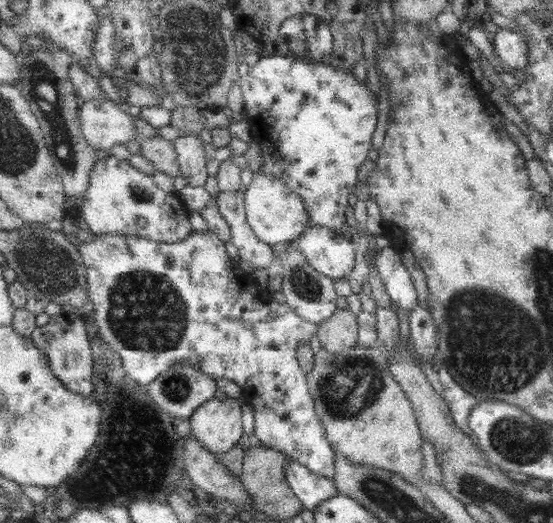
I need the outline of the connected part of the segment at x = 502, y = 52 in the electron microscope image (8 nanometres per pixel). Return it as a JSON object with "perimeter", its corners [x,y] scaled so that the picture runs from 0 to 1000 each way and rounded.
{"perimeter":[[[902,55],[888,82],[913,130],[946,134],[953,128],[953,86],[944,67],[931,59]]]}

